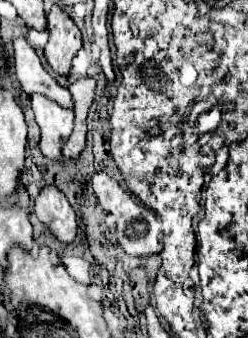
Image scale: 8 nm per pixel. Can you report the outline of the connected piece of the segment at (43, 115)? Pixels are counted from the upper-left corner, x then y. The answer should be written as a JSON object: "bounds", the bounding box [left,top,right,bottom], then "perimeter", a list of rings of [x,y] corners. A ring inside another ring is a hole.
{"bounds":[32,95,74,159],"perimeter":[[[34,95],[32,97],[32,111],[36,115],[36,123],[40,125],[40,151],[48,159],[62,159],[62,147],[64,141],[72,133],[72,121],[74,121],[74,111],[62,109],[60,105],[54,105],[54,101]]]}

